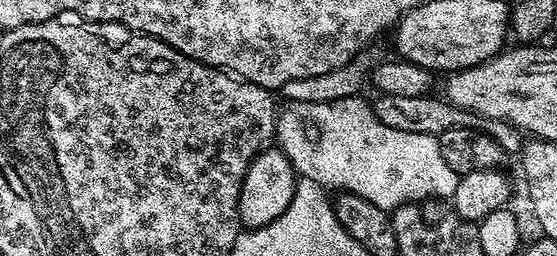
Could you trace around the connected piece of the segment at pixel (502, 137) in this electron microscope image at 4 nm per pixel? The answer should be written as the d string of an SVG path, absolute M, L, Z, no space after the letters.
M430 93L419 97L395 97L394 95L378 94L377 100L372 100L371 106L379 122L391 129L399 129L403 133L423 133L439 137L443 133L447 133L447 129L471 127L480 129L495 141L499 141L499 145L506 153L520 152L523 146L523 135L513 124L505 123L501 119L485 119L484 116L476 115L473 111L464 111L463 108L456 107L444 97L436 99L435 95Z

